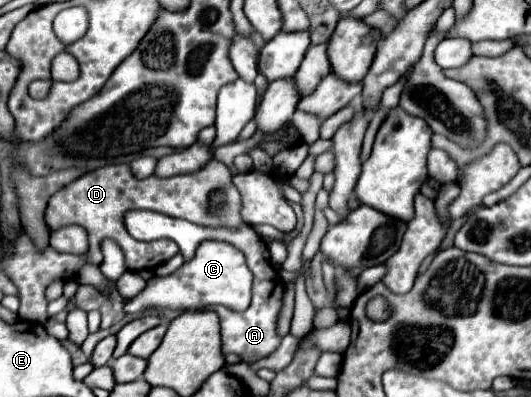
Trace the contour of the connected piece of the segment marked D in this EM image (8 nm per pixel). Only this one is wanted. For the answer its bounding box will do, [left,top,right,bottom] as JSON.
[45,158,243,272]

